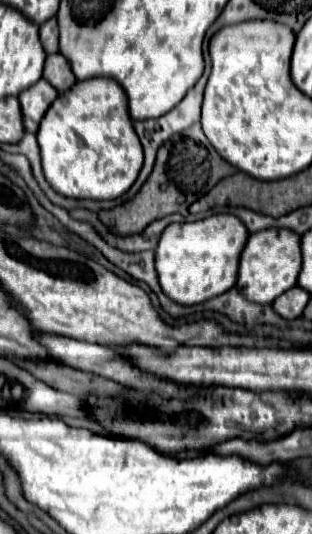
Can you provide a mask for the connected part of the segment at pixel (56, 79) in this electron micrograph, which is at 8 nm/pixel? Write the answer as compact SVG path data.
M59 52L47 56L43 78L47 78L59 92L69 90L77 82L75 74L71 74L71 66L69 66L67 58L63 58L63 54L59 54Z

